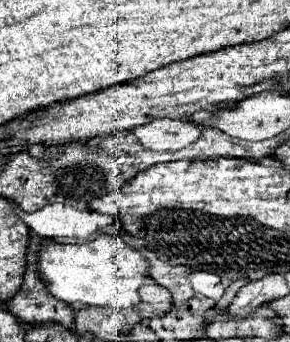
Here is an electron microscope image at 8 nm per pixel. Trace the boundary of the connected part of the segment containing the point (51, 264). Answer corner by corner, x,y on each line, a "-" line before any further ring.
99,235
97,239
81,245
41,245
37,251
37,263
37,275
45,281
49,293
73,307
135,307
141,301
137,289
149,275
145,257
113,235

